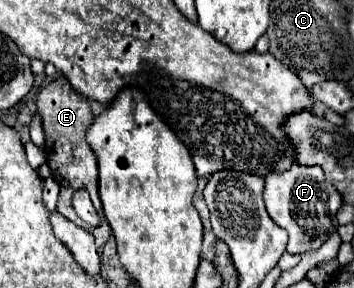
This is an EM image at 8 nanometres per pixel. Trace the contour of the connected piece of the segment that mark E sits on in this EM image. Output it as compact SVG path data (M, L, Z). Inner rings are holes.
M61 77L61 79L55 79L51 81L47 87L41 89L39 93L39 99L37 99L37 109L43 117L43 129L45 129L45 157L47 157L47 163L53 171L53 179L59 183L61 187L61 193L57 201L57 211L63 213L65 217L71 217L73 223L77 223L80 227L87 229L89 233L93 233L95 241L97 241L97 247L103 247L107 243L107 239L111 237L111 227L105 219L105 213L103 213L103 207L101 207L101 199L99 199L99 171L97 171L97 157L93 153L93 149L89 147L87 139L85 139L85 133L89 129L89 125L93 123L93 111L89 107L89 101L81 95L77 95L71 87L71 83ZM79 189L87 189L90 194L90 198L95 207L97 207L97 213L101 217L101 225L99 227L89 227L84 221L79 219L79 215L73 211L73 205L71 205L71 197L75 191Z

